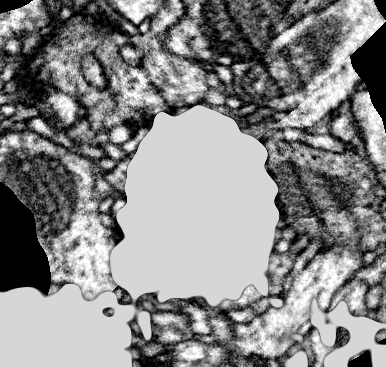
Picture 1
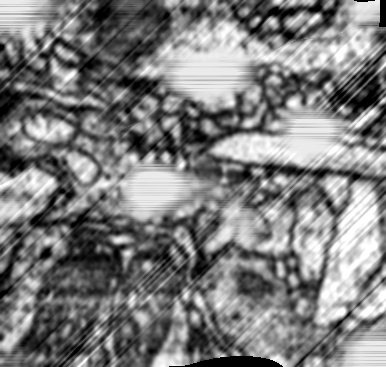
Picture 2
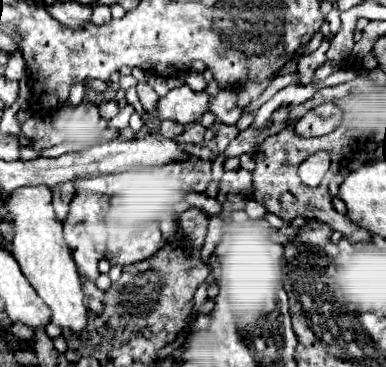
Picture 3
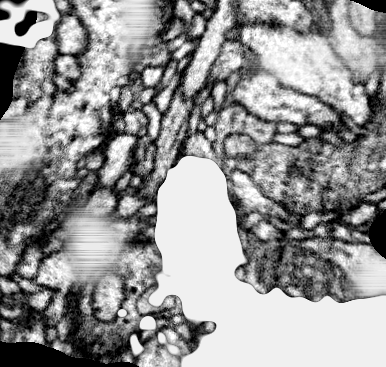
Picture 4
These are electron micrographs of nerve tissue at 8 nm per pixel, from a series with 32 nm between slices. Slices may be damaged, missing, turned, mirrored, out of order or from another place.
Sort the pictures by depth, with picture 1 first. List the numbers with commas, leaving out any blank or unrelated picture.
1, 3, 2, 4

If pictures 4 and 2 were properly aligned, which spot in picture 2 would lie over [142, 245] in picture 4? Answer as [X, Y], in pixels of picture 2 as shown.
[135, 148]

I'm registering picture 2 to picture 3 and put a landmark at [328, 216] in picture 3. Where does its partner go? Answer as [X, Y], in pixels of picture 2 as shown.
[71, 208]

